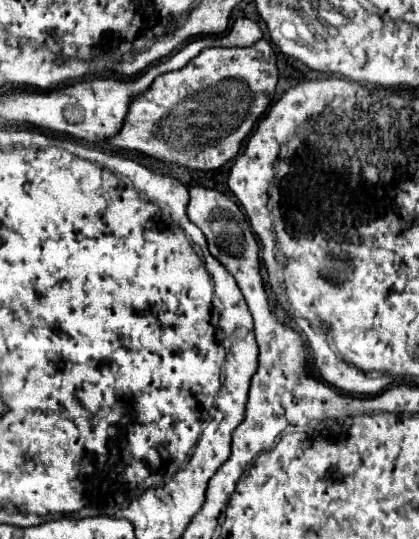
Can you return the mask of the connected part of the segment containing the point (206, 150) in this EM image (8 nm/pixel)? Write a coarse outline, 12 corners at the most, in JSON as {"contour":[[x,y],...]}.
{"contour":[[208,48],[108,142],[216,170],[274,98],[276,54]]}

